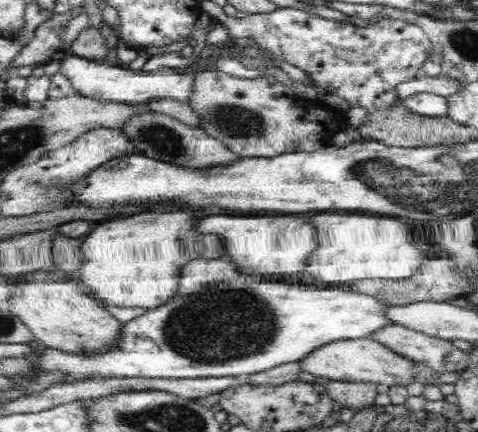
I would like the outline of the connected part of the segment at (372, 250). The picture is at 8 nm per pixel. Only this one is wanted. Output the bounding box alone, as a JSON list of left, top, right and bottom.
[307,214,426,283]

